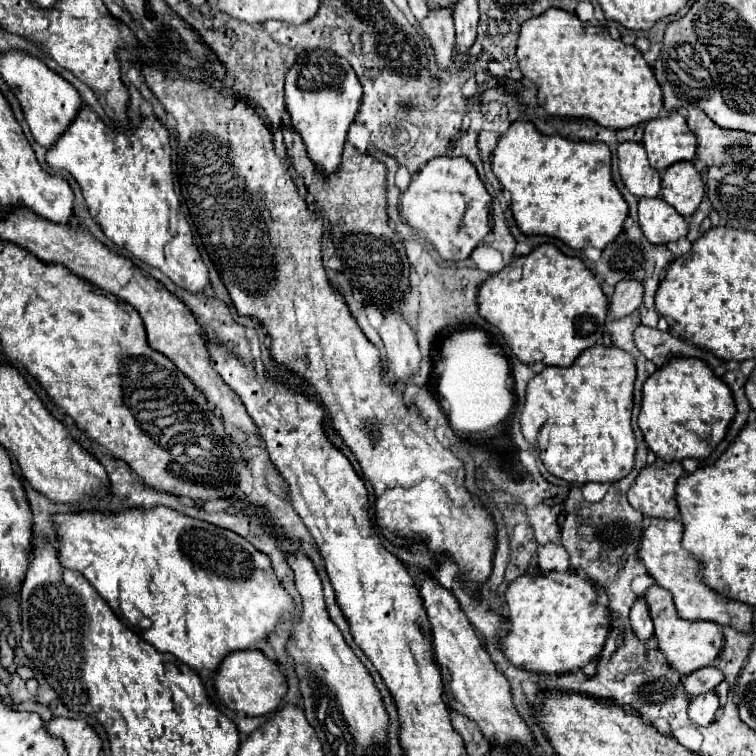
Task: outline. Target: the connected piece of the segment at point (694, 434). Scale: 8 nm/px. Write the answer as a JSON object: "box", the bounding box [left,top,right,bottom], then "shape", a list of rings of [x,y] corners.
{"box":[638,360,736,462],"shape":[[[668,360],[648,376],[642,388],[642,408],[638,424],[646,444],[652,452],[670,462],[684,458],[708,458],[716,444],[724,438],[736,408],[730,388],[712,372],[712,368],[698,360]]]}

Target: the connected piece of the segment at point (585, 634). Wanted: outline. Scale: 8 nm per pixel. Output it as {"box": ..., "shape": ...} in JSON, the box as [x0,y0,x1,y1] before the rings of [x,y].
{"box":[496,570,610,674],"shape":[[[566,570],[566,572],[548,572],[548,574],[524,574],[516,578],[508,590],[506,590],[506,606],[508,606],[508,628],[506,634],[498,638],[496,646],[504,652],[510,664],[538,674],[568,674],[584,668],[592,658],[596,658],[602,652],[602,646],[606,642],[610,620],[608,620],[608,608],[598,604],[598,592],[596,586],[586,580],[582,574]]]}

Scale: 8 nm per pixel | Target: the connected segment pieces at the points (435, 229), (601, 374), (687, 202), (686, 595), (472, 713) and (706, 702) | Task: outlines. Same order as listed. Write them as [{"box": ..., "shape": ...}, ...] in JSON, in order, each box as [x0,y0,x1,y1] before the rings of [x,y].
[{"box":[400,158,490,262],"shape":[[[432,158],[400,196],[400,216],[436,248],[444,260],[460,262],[482,244],[490,232],[490,194],[466,158]]]},{"box":[520,346,636,482],"shape":[[[592,346],[584,350],[568,368],[546,366],[528,382],[526,402],[520,414],[524,438],[538,450],[546,470],[566,482],[616,482],[628,476],[634,466],[636,442],[630,426],[632,388],[636,380],[636,360],[632,354],[614,346]]]},{"box":[662,162,704,218],"shape":[[[692,162],[672,164],[662,174],[662,198],[676,208],[678,214],[690,218],[704,196],[700,172]]]},{"box":[638,518,754,630],"shape":[[[652,518],[648,528],[644,528],[640,544],[638,544],[638,558],[646,566],[648,574],[656,580],[658,586],[668,590],[674,598],[674,606],[680,618],[684,620],[712,620],[722,626],[732,626],[736,630],[750,630],[752,628],[752,612],[754,608],[736,600],[730,600],[712,588],[704,586],[698,578],[696,558],[684,552],[680,546],[682,540],[682,524],[678,520],[658,520]]]},{"box":[420,574,536,746],"shape":[[[426,574],[420,584],[420,596],[424,600],[424,608],[432,626],[432,652],[442,672],[448,706],[460,712],[462,716],[468,716],[472,722],[476,722],[482,736],[492,744],[496,742],[500,746],[508,744],[536,746],[530,728],[526,726],[524,718],[518,714],[512,702],[512,690],[508,680],[496,670],[496,664],[490,660],[488,652],[484,650],[476,630],[464,616],[454,594],[446,590],[434,576]]]},{"box":[688,692,718,726],"shape":[[[706,692],[690,700],[688,716],[698,726],[708,726],[714,720],[714,714],[718,710],[718,696],[714,692]]]}]

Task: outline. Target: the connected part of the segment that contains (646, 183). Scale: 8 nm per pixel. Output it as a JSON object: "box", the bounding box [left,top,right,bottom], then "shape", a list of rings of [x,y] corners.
{"box":[618,142,660,198],"shape":[[[620,142],[618,170],[624,186],[638,198],[656,198],[660,194],[660,174],[650,168],[644,146],[638,142]]]}

